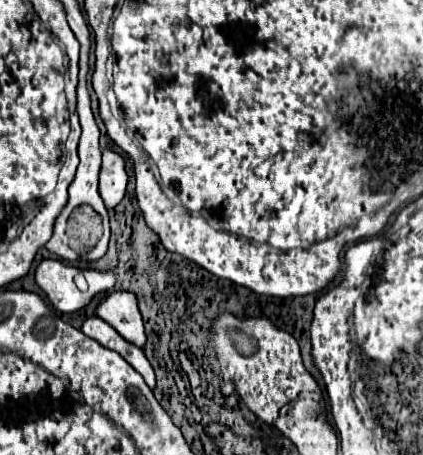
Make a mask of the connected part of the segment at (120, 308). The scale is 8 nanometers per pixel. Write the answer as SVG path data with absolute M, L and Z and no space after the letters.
M110 292L108 298L98 306L96 314L106 320L124 340L138 348L144 348L144 322L138 310L136 296L132 292Z

